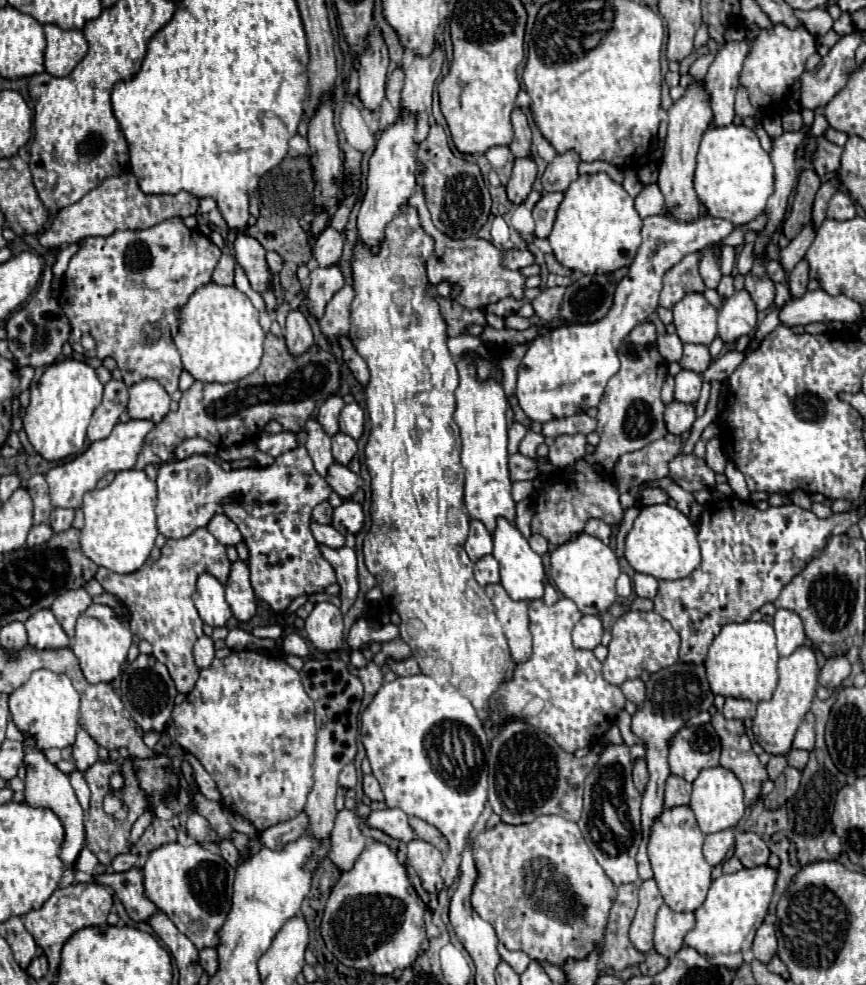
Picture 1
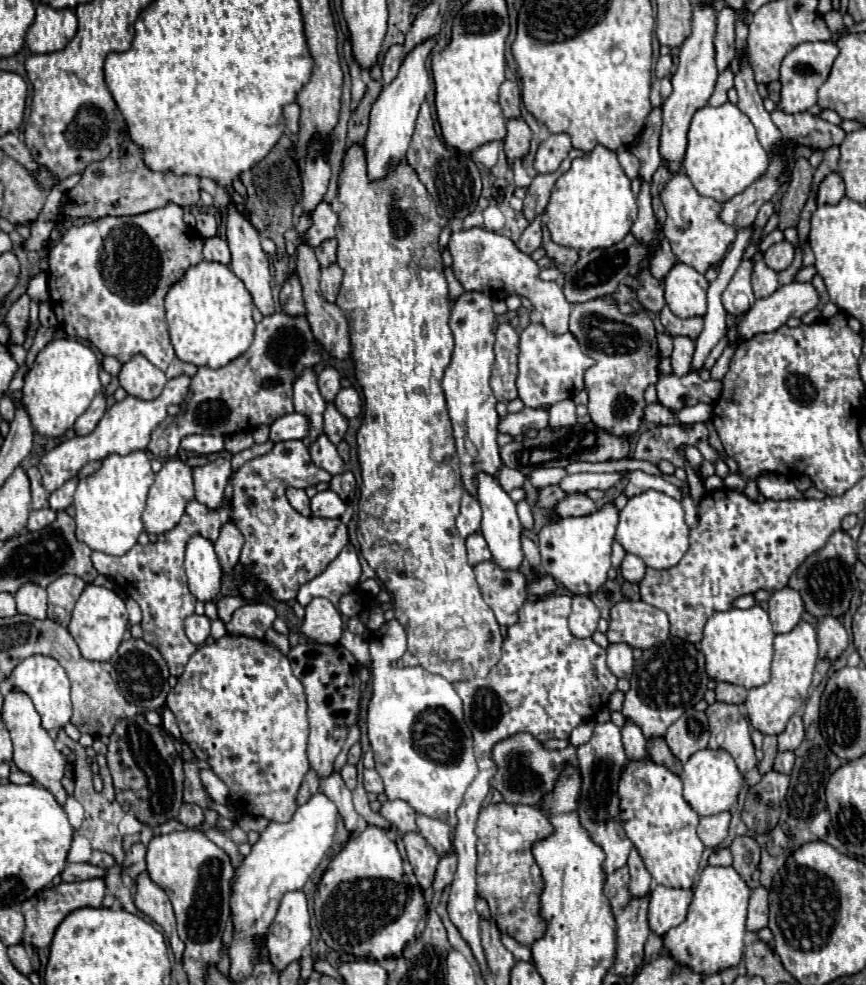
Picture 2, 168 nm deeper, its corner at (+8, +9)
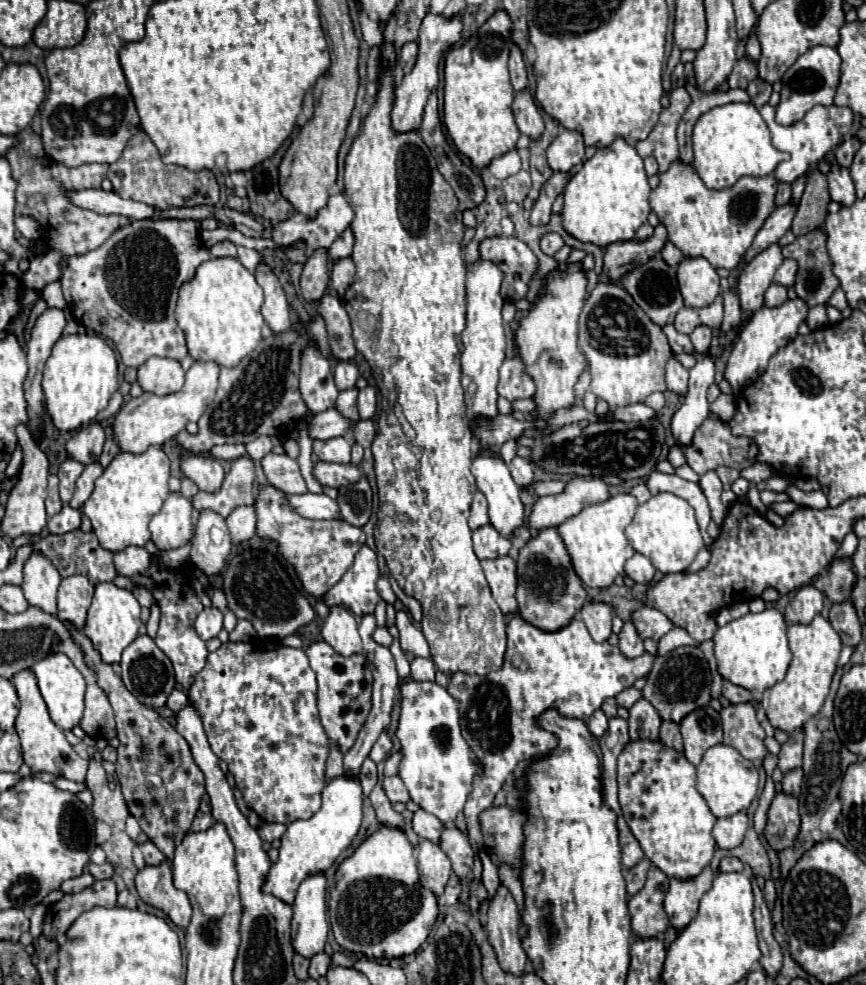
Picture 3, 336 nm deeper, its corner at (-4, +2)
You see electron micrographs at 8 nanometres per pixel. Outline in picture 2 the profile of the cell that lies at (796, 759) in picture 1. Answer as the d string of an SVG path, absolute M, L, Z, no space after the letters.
M778 752L776 762L774 762L774 770L782 772L782 774L790 774L794 766L794 754L792 752Z

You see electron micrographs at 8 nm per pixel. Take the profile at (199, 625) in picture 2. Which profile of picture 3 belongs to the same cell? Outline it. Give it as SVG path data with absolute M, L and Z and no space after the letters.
M206 607L198 615L198 619L194 623L194 629L196 629L196 633L202 641L214 639L222 631L222 613L216 607Z

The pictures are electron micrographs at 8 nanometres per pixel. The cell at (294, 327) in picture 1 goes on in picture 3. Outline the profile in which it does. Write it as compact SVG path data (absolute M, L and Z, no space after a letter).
M318 249L304 263L304 271L302 271L302 277L300 277L302 297L308 303L318 301L328 287L328 279L330 279L328 277L328 251Z

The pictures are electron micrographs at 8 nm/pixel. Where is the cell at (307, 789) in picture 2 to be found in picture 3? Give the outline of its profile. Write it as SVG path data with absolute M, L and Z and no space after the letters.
M336 745L330 747L330 755L326 761L326 783L342 775L342 753L336 749Z

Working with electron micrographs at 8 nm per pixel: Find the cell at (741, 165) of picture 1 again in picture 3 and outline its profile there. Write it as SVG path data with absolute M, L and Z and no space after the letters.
M730 103L716 107L704 113L694 127L692 133L694 145L694 163L698 177L704 181L708 189L728 189L740 177L766 177L772 175L776 165L784 161L784 153L780 153L770 139L770 129L760 117L758 109L750 103Z

